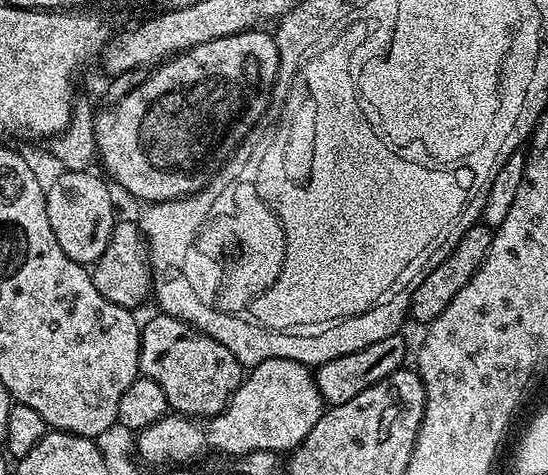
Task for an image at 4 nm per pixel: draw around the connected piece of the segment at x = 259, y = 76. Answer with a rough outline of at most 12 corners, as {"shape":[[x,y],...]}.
{"shape":[[277,39],[158,64],[97,113],[105,175],[201,192],[265,115]]}

